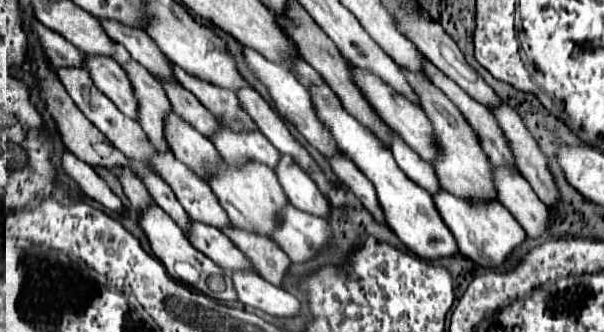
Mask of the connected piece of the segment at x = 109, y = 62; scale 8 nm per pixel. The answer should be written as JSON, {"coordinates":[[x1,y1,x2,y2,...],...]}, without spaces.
{"coordinates":[[85,56,85,70,89,72,97,90,101,90,109,100,129,118,137,118,137,104,133,98,133,88,121,70,121,66,109,56]]}

